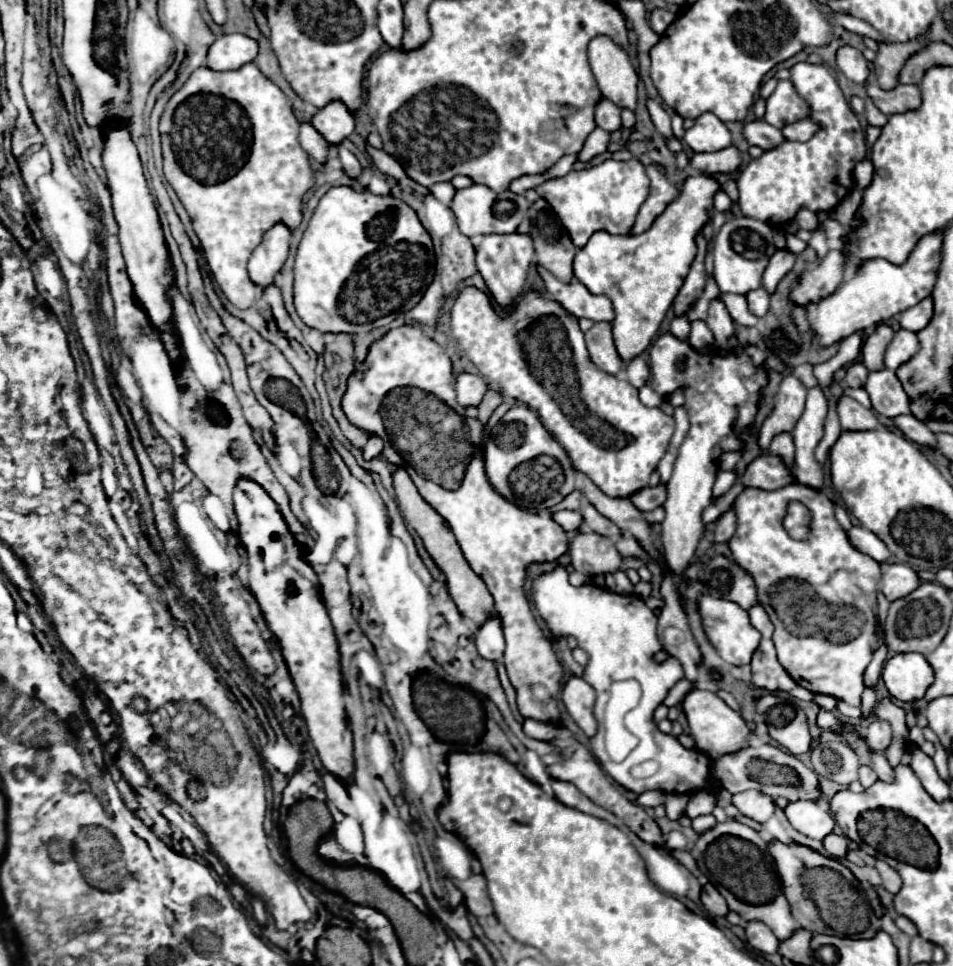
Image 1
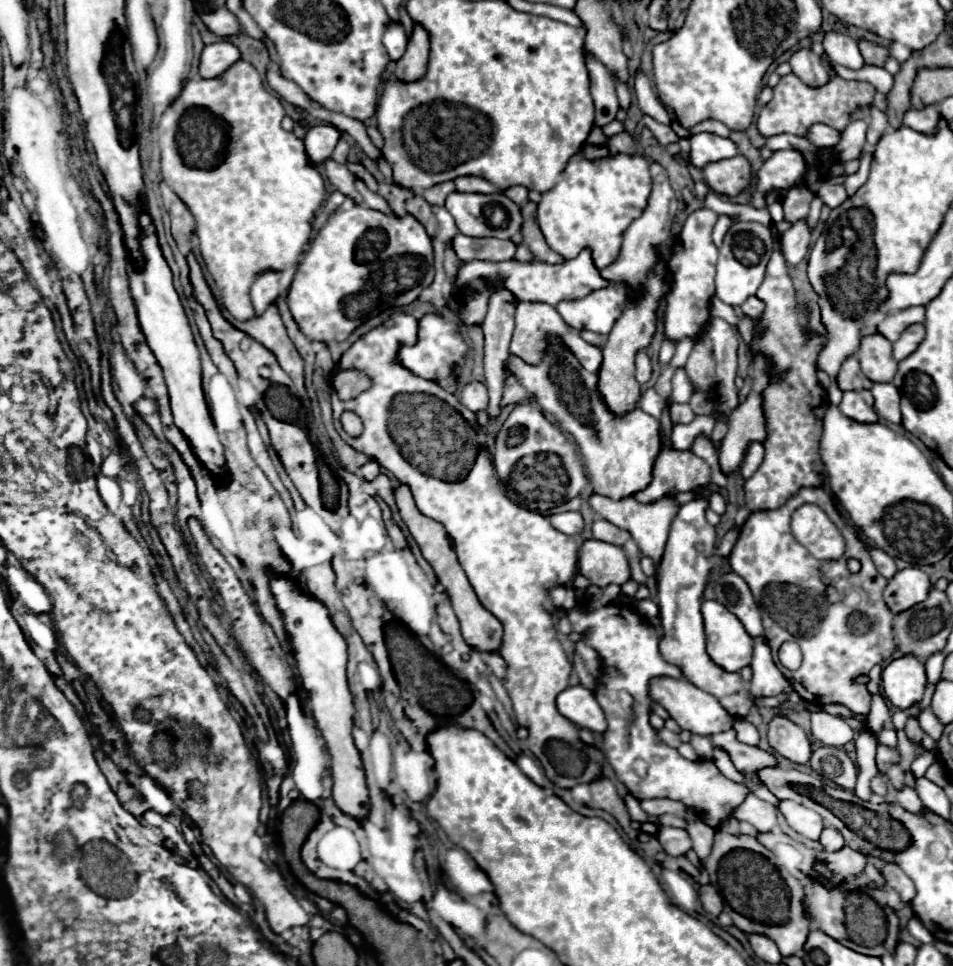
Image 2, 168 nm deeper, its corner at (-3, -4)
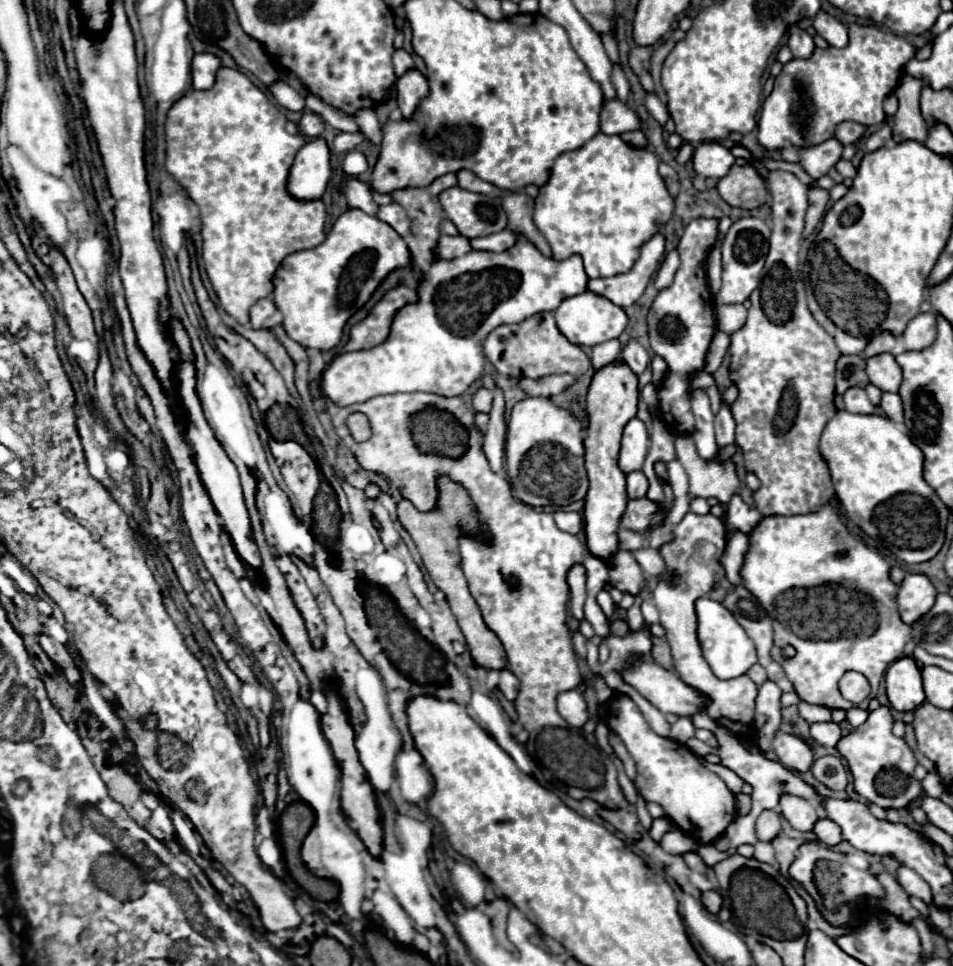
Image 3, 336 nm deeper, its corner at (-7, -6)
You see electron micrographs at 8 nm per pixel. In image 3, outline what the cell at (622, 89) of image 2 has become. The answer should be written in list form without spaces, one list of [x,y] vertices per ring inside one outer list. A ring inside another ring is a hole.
[[[602,36],[602,42],[604,42],[604,48],[606,48],[606,54],[608,58],[612,60],[612,64],[620,64],[620,56],[618,56],[618,44],[612,36]]]

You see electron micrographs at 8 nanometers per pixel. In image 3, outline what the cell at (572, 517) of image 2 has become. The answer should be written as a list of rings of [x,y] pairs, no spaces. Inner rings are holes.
[[[554,512],[554,522],[568,534],[578,534],[584,528],[582,516],[578,512]]]

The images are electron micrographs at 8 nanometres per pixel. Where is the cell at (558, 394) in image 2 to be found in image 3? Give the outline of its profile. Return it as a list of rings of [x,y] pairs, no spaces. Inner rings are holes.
[[[632,418],[626,424],[624,436],[622,436],[622,448],[618,458],[620,470],[624,474],[642,470],[642,464],[648,454],[648,446],[650,446],[650,434],[646,430],[646,424],[640,418]]]

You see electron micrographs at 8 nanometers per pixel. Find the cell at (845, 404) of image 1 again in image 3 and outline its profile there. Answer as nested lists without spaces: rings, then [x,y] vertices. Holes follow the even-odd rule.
[[[848,388],[848,392],[844,392],[844,404],[852,414],[874,414],[874,406],[862,388]]]

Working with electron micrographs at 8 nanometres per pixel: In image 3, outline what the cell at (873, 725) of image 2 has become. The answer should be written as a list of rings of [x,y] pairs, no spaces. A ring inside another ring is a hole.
[[[880,706],[870,712],[868,720],[860,728],[856,728],[850,736],[844,736],[836,746],[838,752],[844,754],[844,758],[848,760],[848,766],[854,776],[856,792],[862,794],[868,802],[874,802],[882,808],[904,808],[918,794],[922,794],[920,782],[912,776],[916,766],[914,752],[908,748],[904,738],[896,738],[892,734],[894,722],[891,709],[888,706]],[[882,772],[884,778],[878,780]]]

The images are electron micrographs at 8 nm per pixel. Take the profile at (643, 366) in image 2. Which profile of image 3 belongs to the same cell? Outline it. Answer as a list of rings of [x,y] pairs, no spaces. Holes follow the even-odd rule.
[[[630,340],[630,344],[624,346],[622,356],[624,356],[626,364],[628,364],[636,374],[642,374],[642,372],[648,368],[648,364],[650,364],[648,352],[646,352],[636,340]]]

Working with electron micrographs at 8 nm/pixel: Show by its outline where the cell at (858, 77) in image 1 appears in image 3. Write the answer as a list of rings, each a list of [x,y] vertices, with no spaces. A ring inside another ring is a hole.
[[[818,12],[818,16],[814,18],[814,28],[816,32],[834,48],[844,48],[848,46],[848,30],[842,22],[838,22],[836,18],[832,18],[826,12]]]

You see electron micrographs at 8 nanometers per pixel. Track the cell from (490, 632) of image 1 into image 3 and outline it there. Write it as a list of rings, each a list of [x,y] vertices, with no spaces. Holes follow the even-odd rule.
[[[508,668],[500,670],[500,684],[498,684],[498,688],[502,690],[502,694],[508,700],[516,698],[516,694],[518,694],[518,680],[516,680],[516,676]]]

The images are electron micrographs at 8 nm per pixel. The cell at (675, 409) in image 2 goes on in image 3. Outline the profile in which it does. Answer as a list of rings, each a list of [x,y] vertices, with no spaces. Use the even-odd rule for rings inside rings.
[[[694,218],[678,244],[680,268],[672,286],[660,290],[648,312],[648,334],[654,354],[668,362],[668,374],[664,388],[660,390],[660,416],[676,434],[694,432],[694,414],[690,410],[688,380],[694,372],[704,368],[710,340],[716,332],[714,320],[714,296],[706,280],[706,258],[718,236],[718,218]]]

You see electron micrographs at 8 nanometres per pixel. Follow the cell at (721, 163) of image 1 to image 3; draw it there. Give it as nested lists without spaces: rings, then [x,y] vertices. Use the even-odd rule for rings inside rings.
[[[734,164],[730,172],[718,180],[716,190],[730,206],[738,206],[738,208],[758,208],[764,204],[764,198],[766,198],[764,180],[758,174],[758,170],[752,166]],[[746,192],[750,192],[752,196],[744,198]],[[756,192],[760,196],[756,196]]]

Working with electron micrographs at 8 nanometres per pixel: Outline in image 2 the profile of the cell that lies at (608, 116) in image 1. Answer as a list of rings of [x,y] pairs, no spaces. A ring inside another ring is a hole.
[[[584,48],[584,58],[590,74],[590,92],[596,106],[596,126],[604,126],[616,118],[616,112],[620,108],[614,90],[614,78],[610,70],[600,60],[596,60],[586,48]]]

